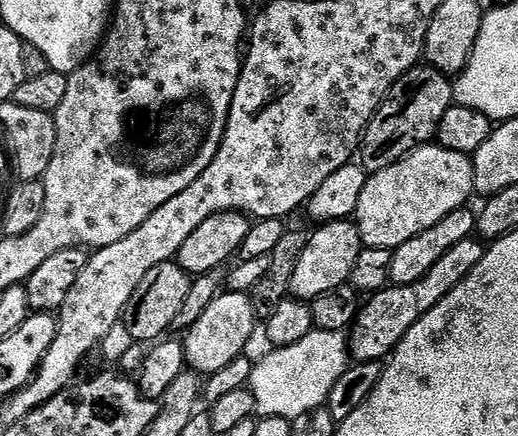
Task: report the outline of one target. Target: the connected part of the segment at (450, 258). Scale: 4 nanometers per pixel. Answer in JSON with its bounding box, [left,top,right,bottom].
[347,238,485,364]

